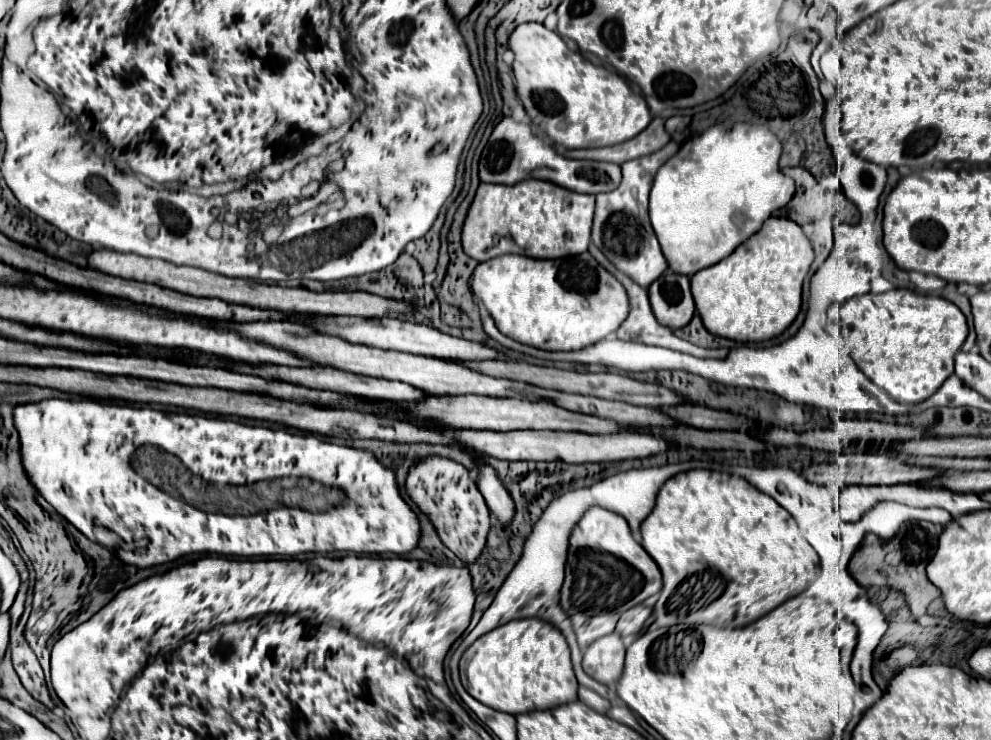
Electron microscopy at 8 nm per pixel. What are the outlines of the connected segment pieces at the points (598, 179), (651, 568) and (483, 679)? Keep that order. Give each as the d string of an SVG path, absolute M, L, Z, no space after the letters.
M504 117L492 131L488 145L480 157L480 181L514 185L528 177L540 177L554 181L556 185L576 191L576 193L604 193L612 191L620 183L620 165L602 161L578 161L558 155L550 145L532 135L528 123L518 123Z
M602 507L586 511L586 517L580 519L570 537L566 579L560 597L562 609L568 611L568 615L598 615L602 611L622 613L640 605L650 595L660 593L660 589L662 573L642 545L634 541L626 519Z
M540 619L510 621L482 635L464 653L460 679L474 699L512 715L552 709L578 699L578 681L574 677L568 643L556 627Z

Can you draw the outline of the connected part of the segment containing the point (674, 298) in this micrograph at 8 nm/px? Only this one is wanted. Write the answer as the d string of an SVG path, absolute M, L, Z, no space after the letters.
M666 271L666 275L648 287L648 295L654 317L670 329L686 327L696 311L690 293L690 279L686 275Z

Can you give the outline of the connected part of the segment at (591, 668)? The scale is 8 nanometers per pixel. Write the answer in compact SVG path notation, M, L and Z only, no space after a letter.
M610 633L610 635L594 641L584 651L582 667L592 679L612 687L622 675L624 653L626 653L626 647L624 647L620 635Z

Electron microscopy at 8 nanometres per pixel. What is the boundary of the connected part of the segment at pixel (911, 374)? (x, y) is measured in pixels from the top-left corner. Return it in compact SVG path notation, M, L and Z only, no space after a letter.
M892 289L880 295L866 293L846 301L840 307L838 327L844 343L850 347L850 357L860 371L898 403L922 403L928 399L954 373L954 353L962 347L968 335L966 317L954 303L912 289Z

